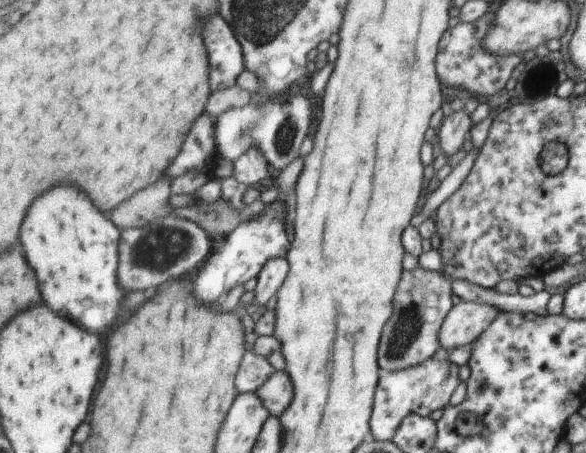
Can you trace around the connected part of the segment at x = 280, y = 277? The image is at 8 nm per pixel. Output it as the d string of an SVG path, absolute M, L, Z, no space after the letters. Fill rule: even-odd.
M285 258L270 259L256 278L254 306L264 305L277 295L290 270L290 263Z

